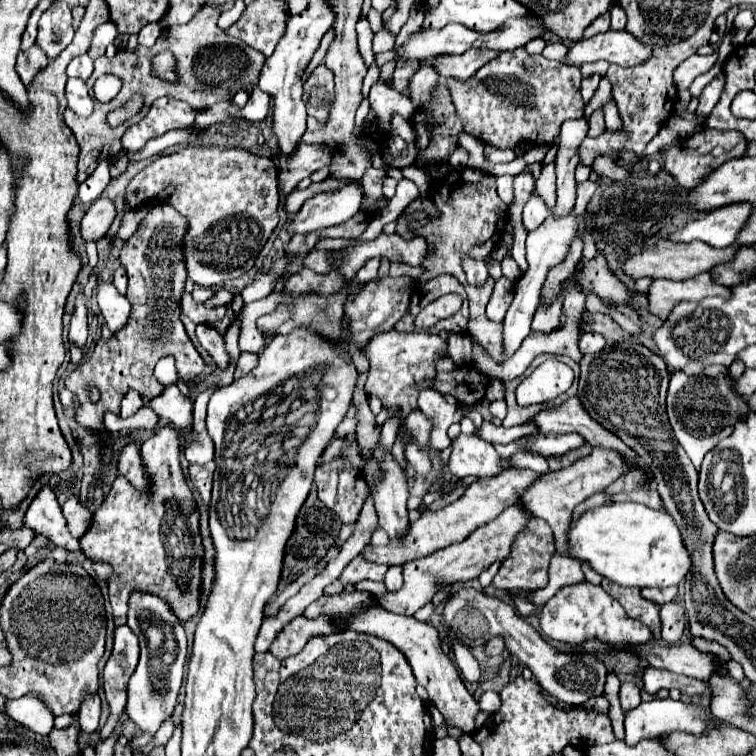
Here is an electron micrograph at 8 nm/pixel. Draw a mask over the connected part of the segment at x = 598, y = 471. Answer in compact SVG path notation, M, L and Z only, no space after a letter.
M594 446L588 456L576 460L568 468L562 468L560 472L548 472L544 478L540 478L540 482L536 482L536 486L530 486L524 492L524 498L520 500L520 504L526 506L534 516L544 518L550 524L550 528L554 532L554 538L556 538L556 552L562 554L562 556L570 556L568 528L570 528L572 510L580 502L590 498L592 494L596 494L596 492L608 488L610 484L614 484L620 476L624 476L628 472L628 468L630 466L624 462L624 454L620 454L618 450Z

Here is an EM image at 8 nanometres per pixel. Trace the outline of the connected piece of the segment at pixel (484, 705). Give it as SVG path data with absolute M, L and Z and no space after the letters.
M488 690L488 692L484 692L484 694L480 696L478 706L480 706L480 710L486 710L486 712L494 714L494 712L500 708L500 696L498 696L496 692Z

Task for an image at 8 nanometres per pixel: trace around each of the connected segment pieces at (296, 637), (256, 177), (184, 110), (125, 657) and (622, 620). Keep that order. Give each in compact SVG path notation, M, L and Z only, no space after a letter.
M298 616L290 624L286 624L282 632L276 636L276 640L270 646L270 654L274 654L276 658L288 658L292 654L298 654L308 638L316 634L330 634L330 632L338 632L338 628L332 624L328 616L320 616L316 620Z
M202 146L202 148L182 148L170 156L162 156L140 170L128 184L124 194L124 204L128 210L138 210L148 206L150 202L162 202L176 208L182 218L186 218L186 234L184 234L184 262L188 278L196 286L222 286L246 274L272 230L278 224L278 182L276 182L276 166L270 158L256 156L246 148L218 148L218 146Z
M158 98L146 112L146 116L132 124L122 136L122 152L134 154L146 146L148 140L166 134L168 130L188 126L194 122L196 110L186 102L174 98Z
M116 626L114 648L104 666L104 694L108 700L110 716L100 730L100 738L108 738L126 708L126 686L138 664L138 638L128 626Z
M588 580L560 588L538 612L542 632L548 640L564 642L570 646L582 646L588 640L606 644L648 644L652 642L652 630L642 622L628 618L624 608L602 586L594 586Z

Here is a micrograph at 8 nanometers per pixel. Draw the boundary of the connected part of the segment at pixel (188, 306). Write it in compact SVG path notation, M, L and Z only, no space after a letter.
M182 292L182 300L180 300L180 310L182 310L182 316L188 316L192 322L196 324L212 324L216 320L220 320L224 314L226 314L226 308L220 306L220 308L214 308L214 310L208 310L204 308L202 304L194 302L192 296L188 292Z

